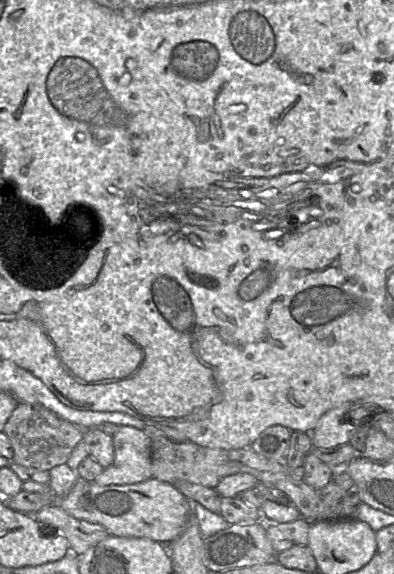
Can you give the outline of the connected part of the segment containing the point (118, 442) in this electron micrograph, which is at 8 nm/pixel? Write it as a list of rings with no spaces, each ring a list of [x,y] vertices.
[[[118,426],[112,436],[113,463],[94,480],[100,486],[128,485],[152,477],[151,439],[132,426]]]

